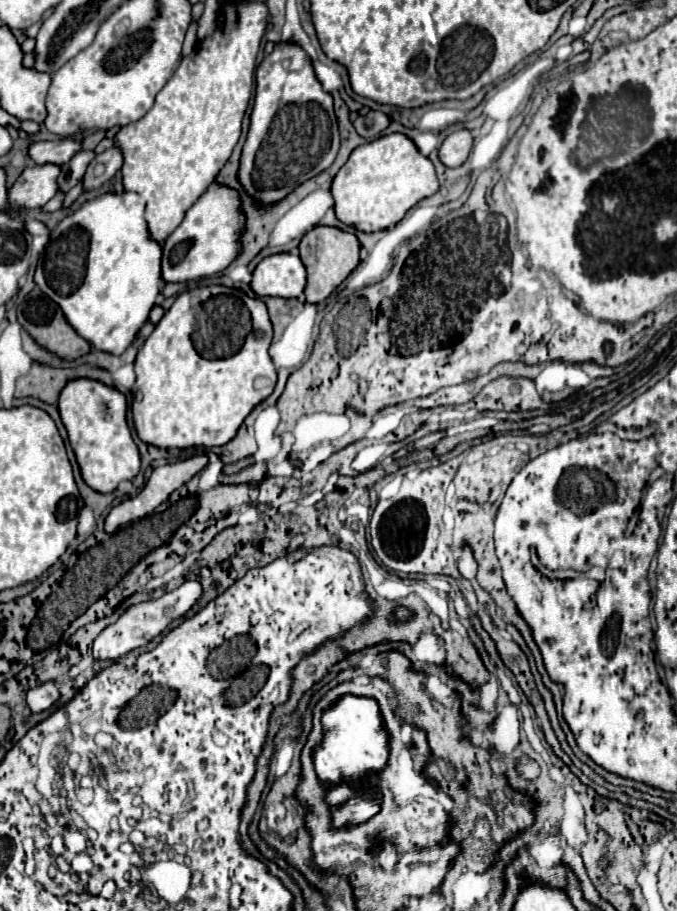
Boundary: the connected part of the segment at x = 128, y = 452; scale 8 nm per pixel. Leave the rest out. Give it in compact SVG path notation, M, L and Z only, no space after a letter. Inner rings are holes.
M87 377L71 379L67 381L59 395L59 413L69 433L69 441L81 467L81 475L85 483L99 493L115 491L121 481L125 479L131 481L141 467L139 449L127 427L125 411L127 411L125 395L97 379ZM103 409L109 411L109 417L103 415Z

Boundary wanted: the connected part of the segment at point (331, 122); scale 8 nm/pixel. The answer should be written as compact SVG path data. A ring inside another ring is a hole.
M287 41L275 43L273 53L267 55L257 67L255 79L257 79L257 93L255 93L247 143L241 155L239 181L251 197L261 201L263 205L269 205L281 201L297 185L319 175L335 161L335 155L339 151L339 131L333 111L333 97L331 93L323 91L321 81L315 77L313 61L299 43L287 43Z

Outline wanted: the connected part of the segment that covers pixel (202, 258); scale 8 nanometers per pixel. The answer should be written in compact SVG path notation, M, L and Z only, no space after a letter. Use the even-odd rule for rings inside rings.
M213 181L187 211L183 223L163 243L163 281L203 279L227 269L239 257L239 233L243 233L243 225L245 215L241 211L239 191Z

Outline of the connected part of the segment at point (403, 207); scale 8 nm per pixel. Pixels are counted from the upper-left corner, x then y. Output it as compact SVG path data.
M403 133L383 135L359 145L331 185L337 219L361 231L381 231L399 223L413 205L437 191L439 181L433 163L429 157L423 157L419 149L415 149L415 143Z

